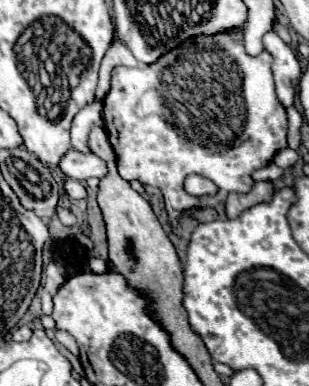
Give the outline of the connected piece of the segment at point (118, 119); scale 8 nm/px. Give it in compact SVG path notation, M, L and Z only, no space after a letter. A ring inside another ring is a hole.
M232 29L232 31L224 31L224 33L218 33L218 35L212 35L212 37L194 37L190 41L186 41L180 49L164 55L156 65L150 65L150 67L142 67L142 69L128 69L128 67L114 67L112 69L112 79L110 79L110 91L106 93L104 97L104 119L106 119L106 133L108 133L108 139L114 147L114 153L118 157L118 173L122 179L138 179L140 183L144 185L154 185L158 187L162 193L164 193L164 199L166 199L166 211L170 215L170 221L176 223L176 217L184 211L184 209L190 209L190 207L212 207L216 203L222 203L226 201L228 193L246 193L252 189L254 181L252 181L252 171L254 169L260 169L264 165L268 165L274 157L276 151L284 149L286 147L286 133L288 133L288 119L286 119L286 111L284 107L280 105L278 97L276 97L276 91L274 91L274 79L272 79L272 71L270 71L270 65L272 65L272 57L262 51L258 57L250 57L246 51L244 51L244 43L242 43L242 29ZM190 173L196 173L196 175L202 175L206 179L210 179L212 183L218 185L218 193L216 195L202 195L202 197L194 197L194 195L188 195L184 191L184 179L186 175Z

